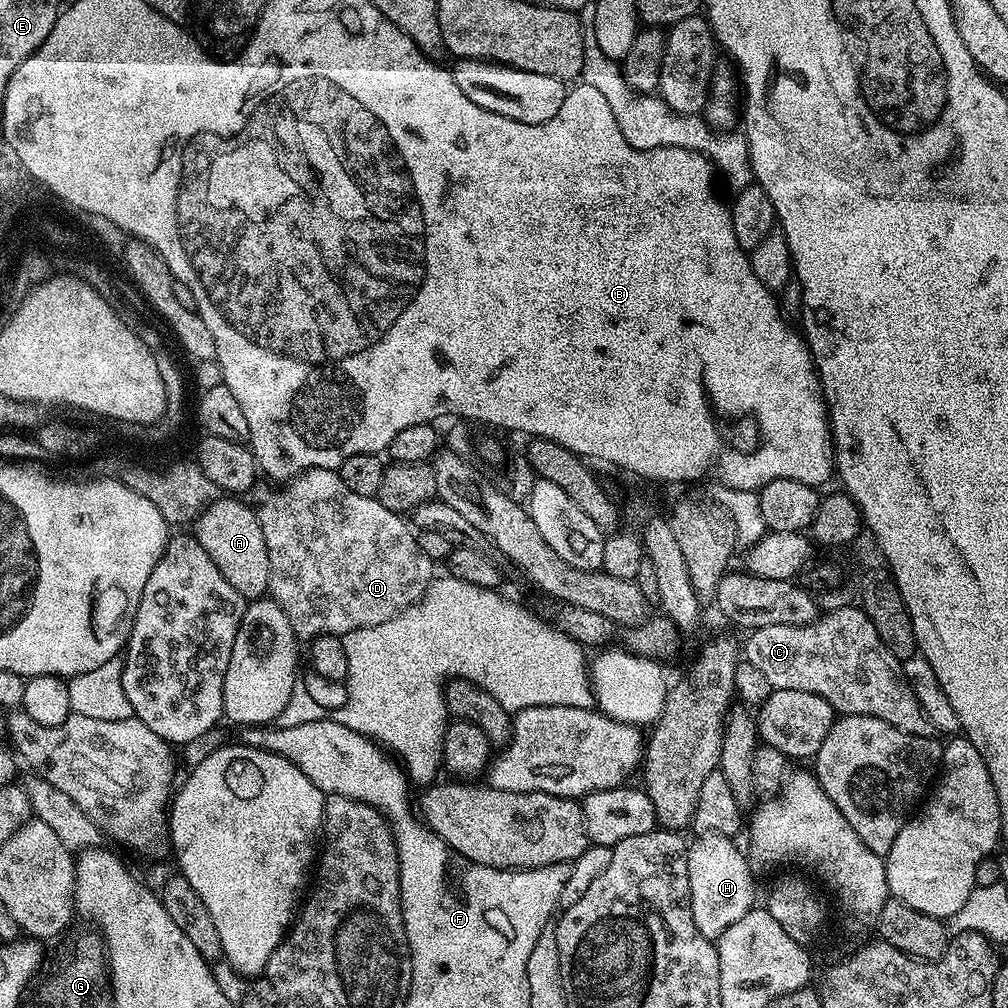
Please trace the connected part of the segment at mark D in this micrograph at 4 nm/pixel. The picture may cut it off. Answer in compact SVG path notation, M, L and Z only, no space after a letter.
M334 468L301 472L287 485L285 496L276 489L279 487L268 487L272 488L257 487L254 492L256 517L270 554L268 592L286 610L286 618L290 618L290 626L294 626L294 634L301 641L311 641L313 636L343 638L348 632L390 622L390 618L424 597L434 579L434 562L422 554L413 525L401 513L386 510L375 496L354 494Z

